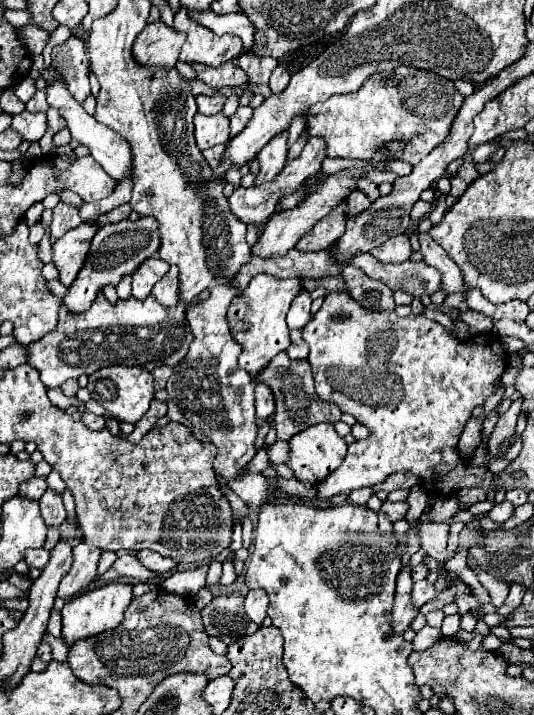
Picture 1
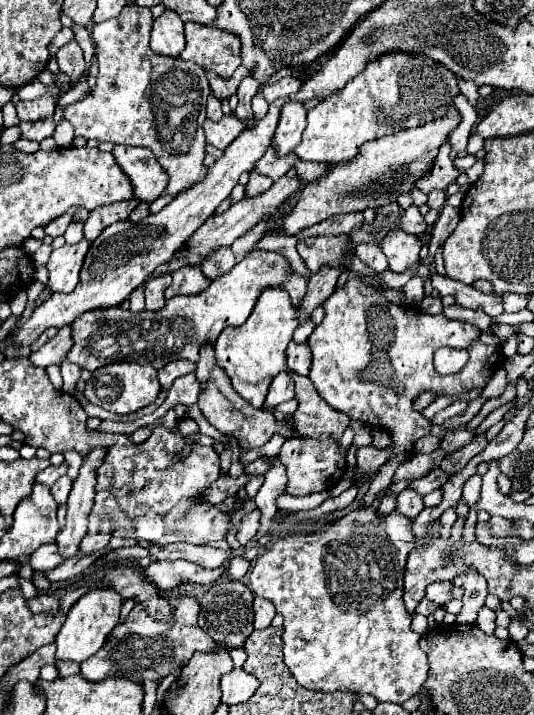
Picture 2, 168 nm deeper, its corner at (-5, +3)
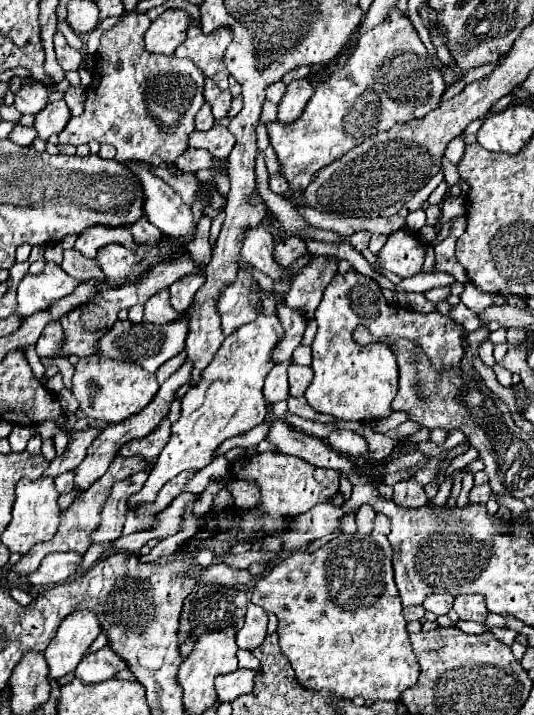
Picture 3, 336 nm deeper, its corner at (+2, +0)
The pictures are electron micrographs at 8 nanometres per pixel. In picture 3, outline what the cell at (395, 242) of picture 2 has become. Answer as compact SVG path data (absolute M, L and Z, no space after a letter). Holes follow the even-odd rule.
M410 229L394 231L386 245L380 249L380 265L402 279L422 273L422 263L426 255L426 245L420 235Z

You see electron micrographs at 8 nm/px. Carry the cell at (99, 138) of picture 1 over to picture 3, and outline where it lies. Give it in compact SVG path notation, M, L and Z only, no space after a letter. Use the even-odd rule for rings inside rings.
M130 161L126 165L142 181L146 197L144 209L148 221L168 237L176 237L184 245L190 243L198 229L190 207L178 197L178 193L174 193L172 187L168 187L164 181L150 173L150 165L140 161Z

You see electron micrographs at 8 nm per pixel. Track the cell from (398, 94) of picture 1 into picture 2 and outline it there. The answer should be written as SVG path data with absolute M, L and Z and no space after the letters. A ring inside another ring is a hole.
M401 52L383 54L369 62L363 74L349 80L341 92L309 110L307 126L295 154L301 160L311 162L345 162L347 158L353 158L359 146L367 140L408 129L418 120L421 124L445 116L457 94L457 76L439 62Z

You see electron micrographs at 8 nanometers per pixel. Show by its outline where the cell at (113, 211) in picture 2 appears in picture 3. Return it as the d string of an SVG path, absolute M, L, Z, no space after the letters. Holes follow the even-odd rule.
M96 225L96 227L88 227L82 235L78 235L74 249L80 251L88 259L96 259L98 249L102 249L110 243L120 243L120 245L126 245L128 249L134 249L134 245L136 245L126 227Z

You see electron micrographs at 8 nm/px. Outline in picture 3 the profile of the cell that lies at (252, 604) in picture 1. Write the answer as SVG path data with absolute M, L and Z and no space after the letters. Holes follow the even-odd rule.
M248 603L248 613L246 613L244 627L236 635L238 647L246 649L246 651L256 649L264 641L264 637L266 637L266 627L268 627L266 611L262 611L258 605Z

